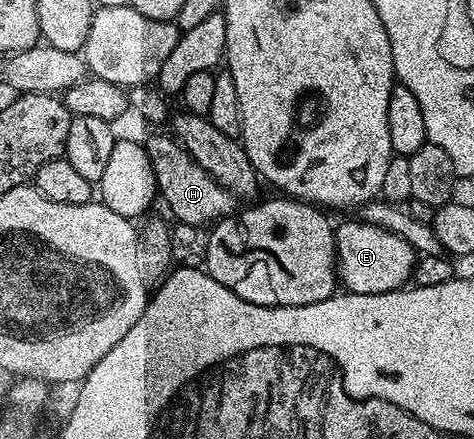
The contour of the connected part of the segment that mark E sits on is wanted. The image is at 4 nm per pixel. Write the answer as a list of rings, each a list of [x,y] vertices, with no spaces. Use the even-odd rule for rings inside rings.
[[[356,220],[334,227],[337,278],[344,291],[353,294],[384,294],[402,290],[412,281],[417,253],[401,236],[373,223]]]

